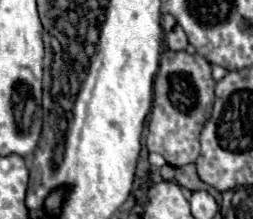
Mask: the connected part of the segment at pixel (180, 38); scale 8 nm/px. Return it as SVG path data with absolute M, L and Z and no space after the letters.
M176 24L172 28L172 32L166 34L166 42L168 42L170 50L184 50L188 46L188 38L186 38L186 34L184 34L180 24Z

